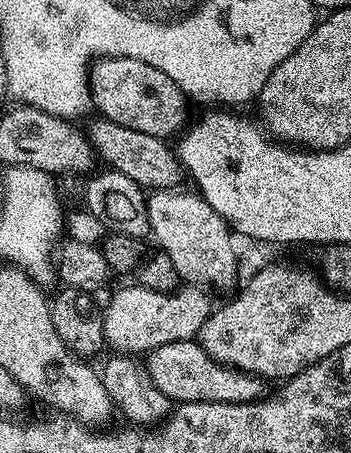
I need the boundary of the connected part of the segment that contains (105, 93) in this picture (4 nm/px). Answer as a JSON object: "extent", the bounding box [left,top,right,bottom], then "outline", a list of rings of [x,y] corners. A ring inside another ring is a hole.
{"extent":[90,56,188,138],"outline":[[[104,56],[95,60],[90,65],[90,96],[101,119],[141,133],[161,138],[177,137],[187,123],[188,98],[180,86],[176,86],[164,70],[156,70],[156,66],[148,66],[148,62],[140,62],[136,58]]]}

